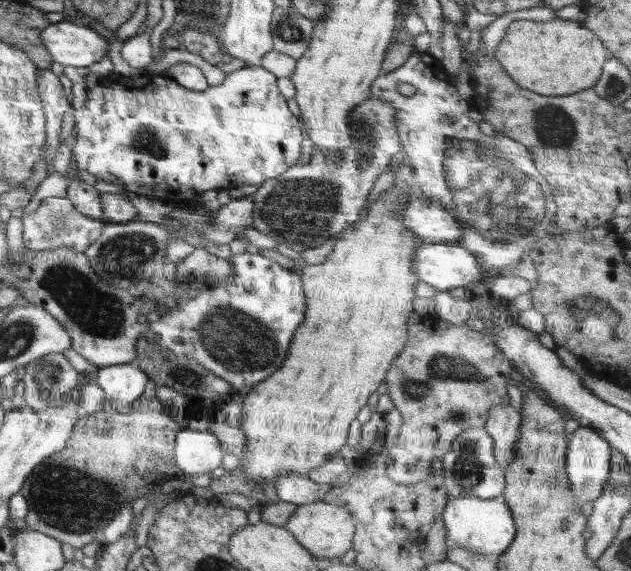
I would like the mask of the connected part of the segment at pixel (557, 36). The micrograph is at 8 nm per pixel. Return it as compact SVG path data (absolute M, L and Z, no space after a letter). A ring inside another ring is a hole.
M561 18L547 22L513 21L495 53L495 60L500 62L499 66L507 76L510 76L521 88L544 96L566 96L592 88L602 74L602 66L611 57L611 52L600 42L599 37L592 34L582 23Z

